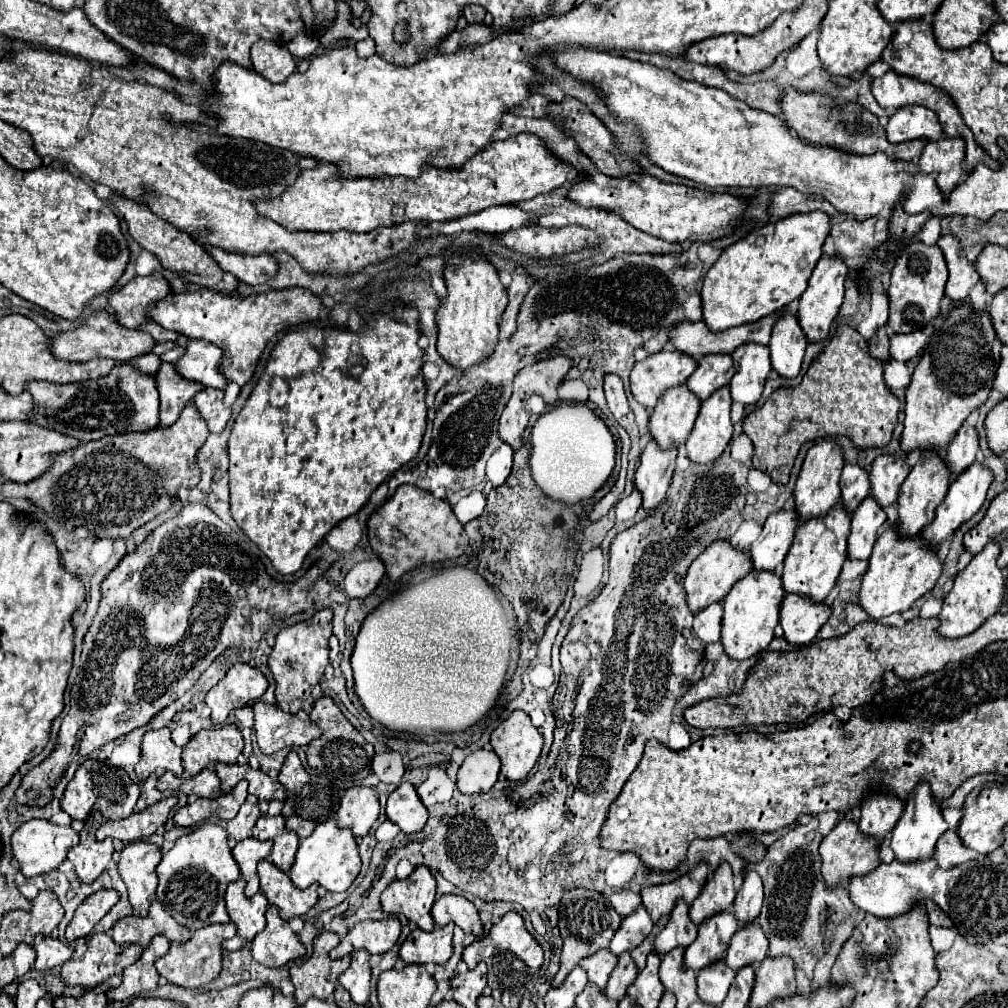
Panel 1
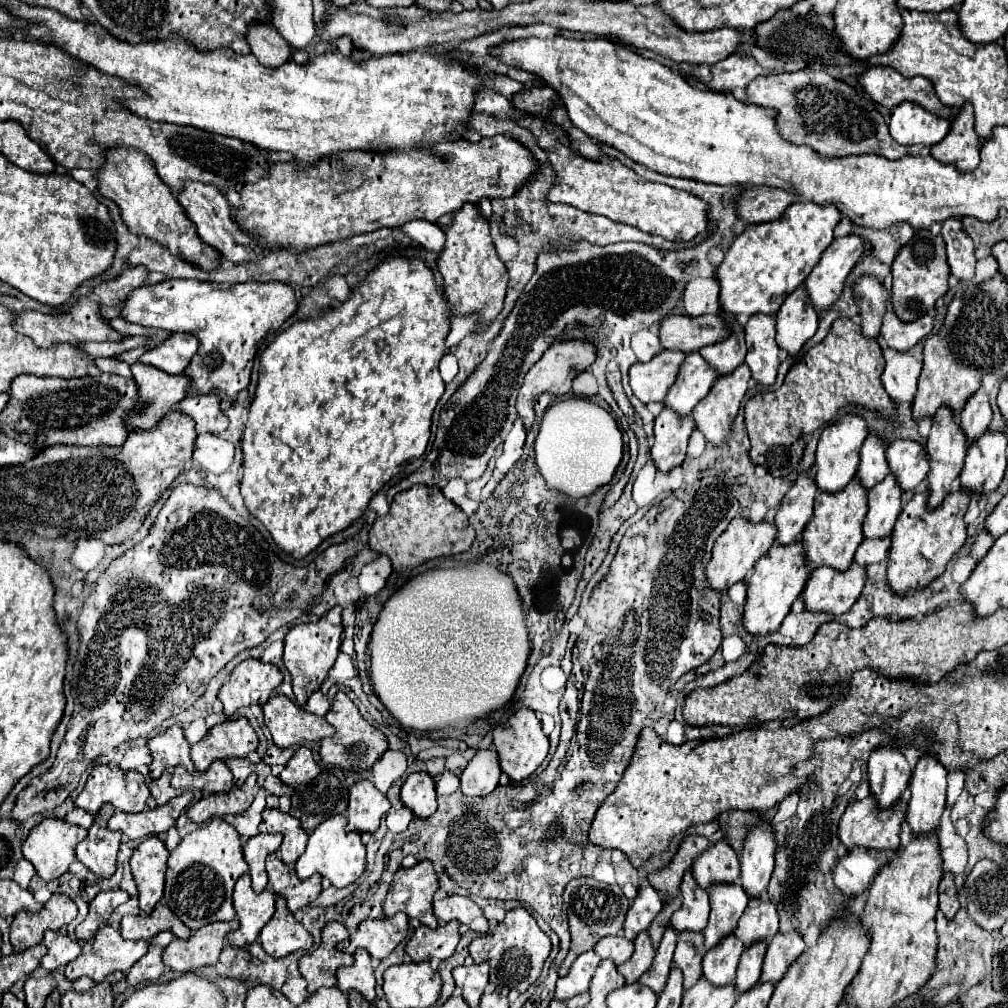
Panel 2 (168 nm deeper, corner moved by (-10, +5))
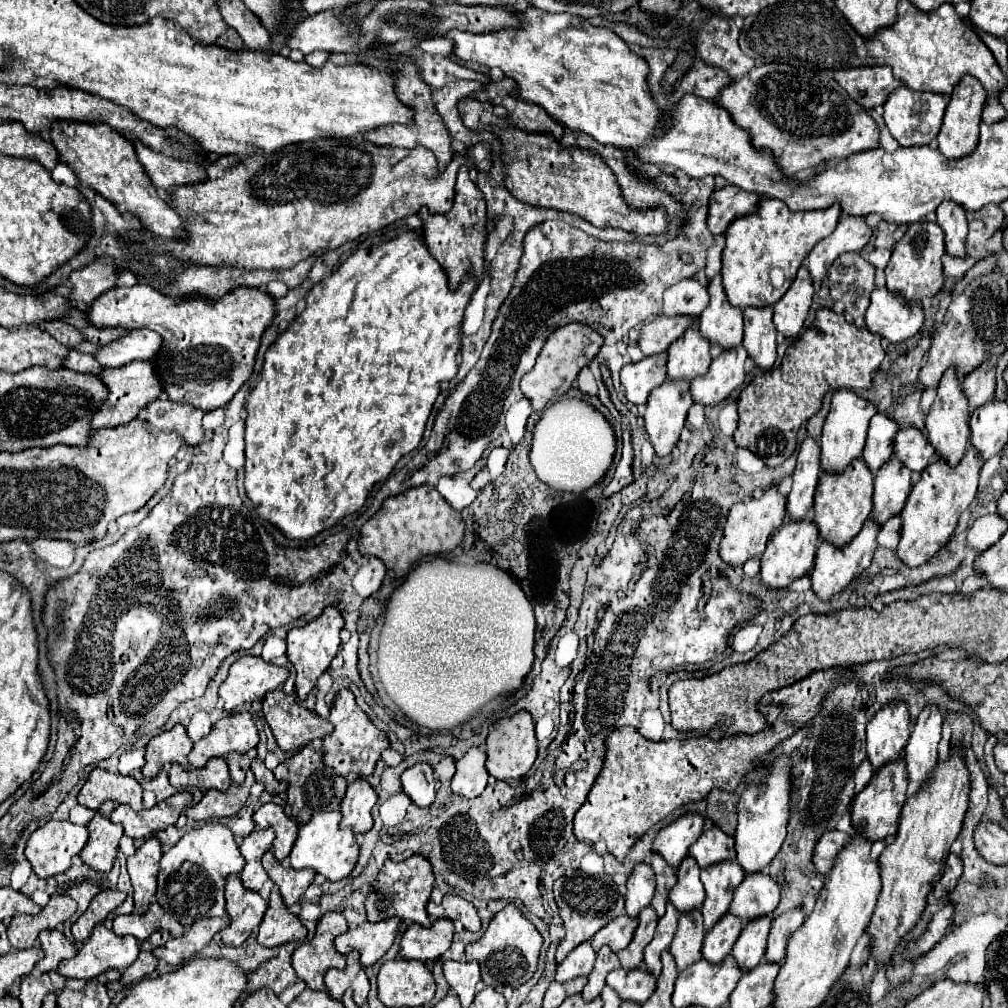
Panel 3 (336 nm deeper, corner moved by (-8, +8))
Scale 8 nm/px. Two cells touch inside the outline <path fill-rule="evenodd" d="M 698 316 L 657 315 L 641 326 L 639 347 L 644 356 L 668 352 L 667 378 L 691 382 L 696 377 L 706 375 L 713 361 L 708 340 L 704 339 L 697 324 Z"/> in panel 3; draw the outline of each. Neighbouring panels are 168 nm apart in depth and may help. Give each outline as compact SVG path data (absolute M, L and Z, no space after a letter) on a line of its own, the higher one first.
M657 315L641 326L639 347L644 356L667 352L671 343L680 339L684 332L697 324L698 316Z
M694 324L668 347L667 378L691 382L706 375L713 361L710 346Z

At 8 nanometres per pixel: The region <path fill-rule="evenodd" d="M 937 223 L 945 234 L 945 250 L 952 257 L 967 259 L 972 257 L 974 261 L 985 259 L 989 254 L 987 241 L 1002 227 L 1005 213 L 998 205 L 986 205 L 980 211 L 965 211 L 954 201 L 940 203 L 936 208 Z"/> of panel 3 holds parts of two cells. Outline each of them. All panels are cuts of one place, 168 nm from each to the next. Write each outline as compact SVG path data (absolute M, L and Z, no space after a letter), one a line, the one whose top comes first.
M954 201L940 203L936 208L937 223L945 234L945 250L952 257L967 259L966 239L969 233L966 212Z
M986 205L980 211L966 212L969 233L966 239L968 257L974 261L985 259L989 254L987 241L1002 227L1005 213L998 205Z

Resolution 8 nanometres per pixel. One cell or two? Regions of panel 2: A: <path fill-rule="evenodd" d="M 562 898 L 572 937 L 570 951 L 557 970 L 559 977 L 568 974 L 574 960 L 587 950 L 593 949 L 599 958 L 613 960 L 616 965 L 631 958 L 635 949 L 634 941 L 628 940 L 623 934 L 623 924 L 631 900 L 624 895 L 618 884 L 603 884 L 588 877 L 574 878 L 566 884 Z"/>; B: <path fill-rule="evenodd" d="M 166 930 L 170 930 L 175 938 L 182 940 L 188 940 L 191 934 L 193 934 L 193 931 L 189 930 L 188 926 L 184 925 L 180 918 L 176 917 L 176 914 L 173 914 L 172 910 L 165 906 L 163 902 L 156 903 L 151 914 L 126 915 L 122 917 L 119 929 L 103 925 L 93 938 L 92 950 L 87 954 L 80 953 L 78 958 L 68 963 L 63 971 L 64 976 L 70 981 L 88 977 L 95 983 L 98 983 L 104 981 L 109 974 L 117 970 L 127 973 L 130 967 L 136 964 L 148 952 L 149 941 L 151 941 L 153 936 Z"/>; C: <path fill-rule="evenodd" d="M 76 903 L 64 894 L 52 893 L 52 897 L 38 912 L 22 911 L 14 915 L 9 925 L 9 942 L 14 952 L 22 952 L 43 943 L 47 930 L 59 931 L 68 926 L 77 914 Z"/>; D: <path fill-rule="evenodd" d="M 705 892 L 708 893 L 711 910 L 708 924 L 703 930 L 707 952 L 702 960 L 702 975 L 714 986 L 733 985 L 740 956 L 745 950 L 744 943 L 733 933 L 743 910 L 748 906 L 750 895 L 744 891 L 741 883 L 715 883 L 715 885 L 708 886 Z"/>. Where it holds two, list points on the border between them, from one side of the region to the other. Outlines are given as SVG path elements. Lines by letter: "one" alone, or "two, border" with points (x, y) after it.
A: two, border (622, 933), (604, 935), (593, 946), (593, 949)
B: two, border (119, 929), (119, 933), (126, 939), (143, 939), (148, 941)
C: one
D: two, border (732, 933), (726, 935), (707, 951)

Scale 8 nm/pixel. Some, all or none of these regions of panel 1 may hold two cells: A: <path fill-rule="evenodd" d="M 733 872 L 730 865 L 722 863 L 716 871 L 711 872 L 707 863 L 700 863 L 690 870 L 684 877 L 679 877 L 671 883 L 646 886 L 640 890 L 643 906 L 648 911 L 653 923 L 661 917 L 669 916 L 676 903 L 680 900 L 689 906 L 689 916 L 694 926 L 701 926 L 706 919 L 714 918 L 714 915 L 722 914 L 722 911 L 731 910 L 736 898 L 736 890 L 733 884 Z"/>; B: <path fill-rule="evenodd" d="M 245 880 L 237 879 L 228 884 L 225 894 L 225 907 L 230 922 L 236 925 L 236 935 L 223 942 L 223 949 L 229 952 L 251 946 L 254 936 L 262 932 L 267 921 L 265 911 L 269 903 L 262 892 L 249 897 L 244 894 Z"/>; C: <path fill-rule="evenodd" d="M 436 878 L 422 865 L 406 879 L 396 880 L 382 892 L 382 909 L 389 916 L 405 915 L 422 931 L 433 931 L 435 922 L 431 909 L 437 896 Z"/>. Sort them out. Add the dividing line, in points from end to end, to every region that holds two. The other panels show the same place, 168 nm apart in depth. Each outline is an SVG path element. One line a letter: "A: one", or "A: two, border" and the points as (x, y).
A: two, border (712, 872), (701, 889), (689, 906)
B: one
C: one

